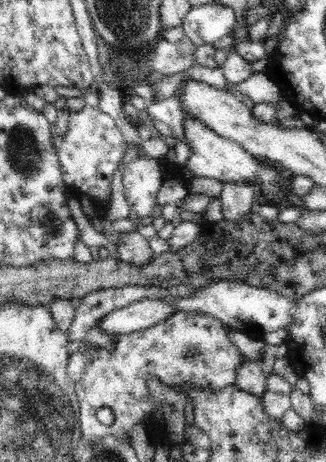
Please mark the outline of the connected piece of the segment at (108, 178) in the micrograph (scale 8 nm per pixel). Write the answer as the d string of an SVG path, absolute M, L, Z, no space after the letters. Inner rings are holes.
M86 104L79 111L69 111L69 118L65 135L53 135L65 186L93 197L99 204L109 203L110 206L113 173L123 158L127 141L112 116L101 112L98 107Z

